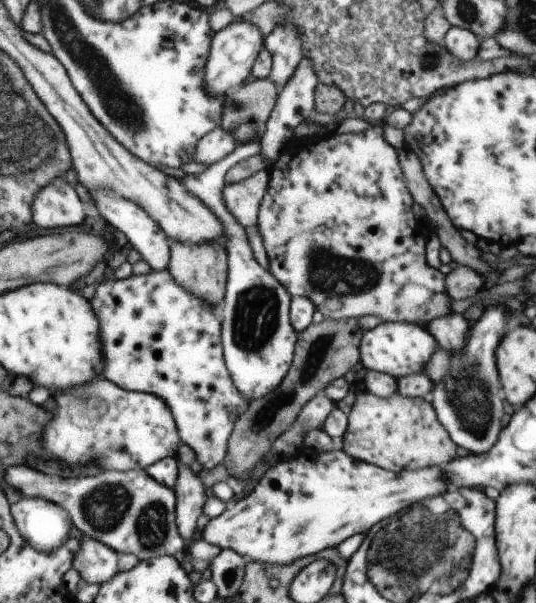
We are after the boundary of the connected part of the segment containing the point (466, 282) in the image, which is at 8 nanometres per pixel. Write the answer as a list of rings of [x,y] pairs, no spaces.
[[[453,265],[445,277],[446,293],[455,301],[474,297],[486,285],[484,278],[474,270],[462,266]]]

